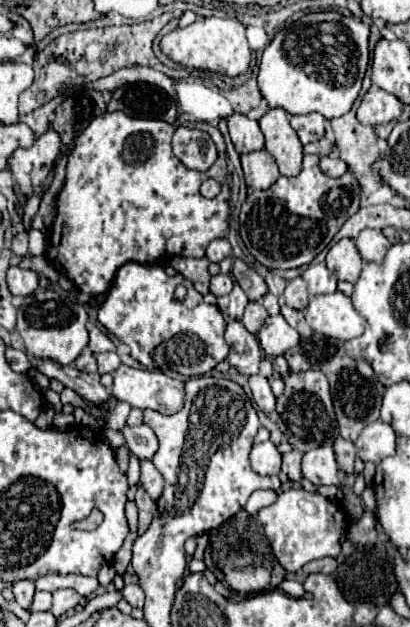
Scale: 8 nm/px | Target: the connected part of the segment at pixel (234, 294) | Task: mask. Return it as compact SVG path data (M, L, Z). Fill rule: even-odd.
M238 283L234 285L234 289L228 295L218 297L218 307L220 307L222 315L226 315L230 319L240 319L246 305L248 305L248 297L246 297L246 293L242 291L242 287Z

